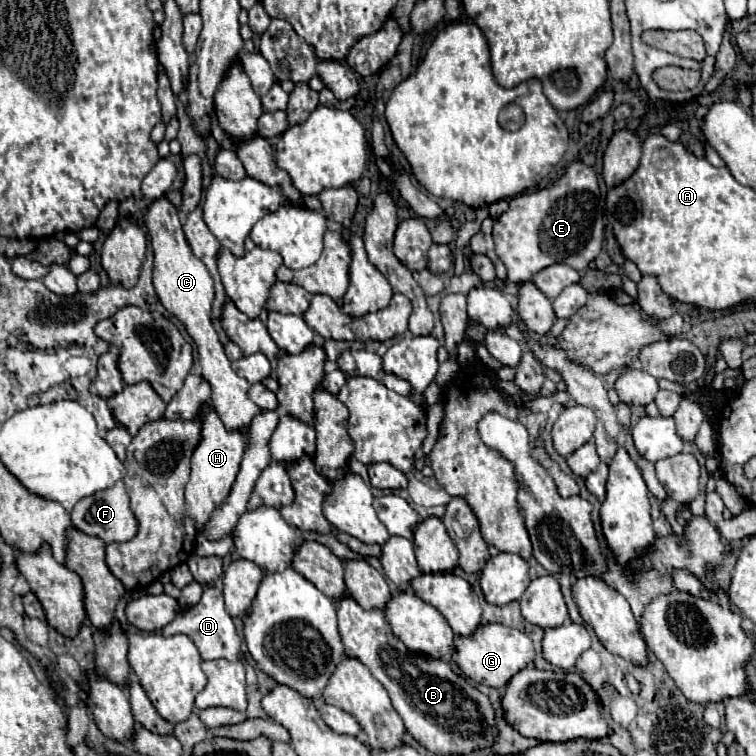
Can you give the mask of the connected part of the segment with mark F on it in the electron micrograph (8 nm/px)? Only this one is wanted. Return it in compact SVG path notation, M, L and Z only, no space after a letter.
M117 481L117 485L93 493L89 497L83 497L71 511L71 521L73 527L87 533L87 535L95 535L99 539L103 539L105 543L113 543L113 541L131 541L137 535L137 517L133 515L131 507L129 507L129 495L125 491L123 481Z

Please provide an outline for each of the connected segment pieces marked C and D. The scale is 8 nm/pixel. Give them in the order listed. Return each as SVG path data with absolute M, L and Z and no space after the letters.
M165 197L151 203L145 223L147 231L151 233L151 245L155 251L155 271L153 271L155 291L163 307L185 325L187 333L197 343L199 363L203 363L203 377L209 381L213 389L211 405L221 417L221 421L225 421L225 429L241 429L241 433L249 435L249 425L253 423L253 417L261 413L261 409L253 405L253 401L249 401L251 383L245 381L243 377L237 377L237 373L231 369L231 361L227 359L219 335L213 327L211 321L211 309L215 299L213 277L205 269L205 263L193 257L189 241L183 233L183 225L179 221L179 213Z
M205 587L203 597L197 605L177 613L177 617L163 627L163 635L177 635L183 633L187 635L199 649L201 657L205 661L213 659L227 659L227 661L237 661L239 649L241 649L241 637L237 635L233 618L225 611L223 591L219 587Z

